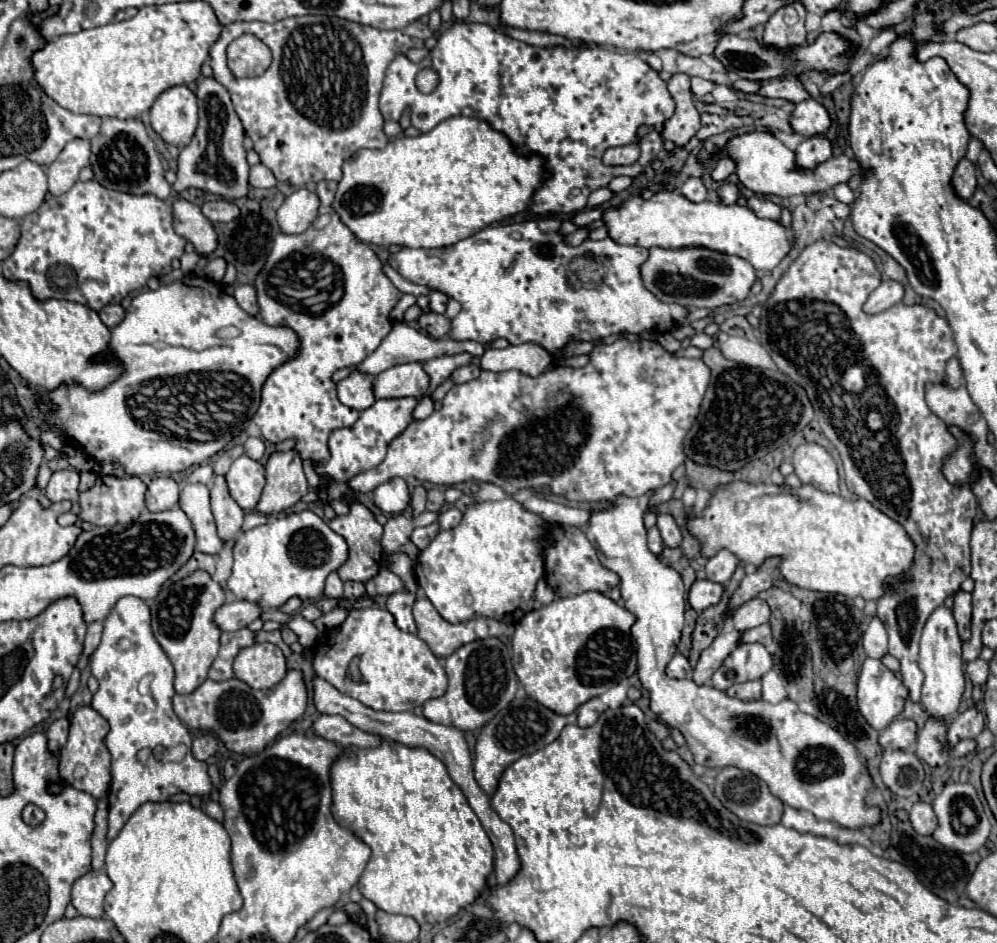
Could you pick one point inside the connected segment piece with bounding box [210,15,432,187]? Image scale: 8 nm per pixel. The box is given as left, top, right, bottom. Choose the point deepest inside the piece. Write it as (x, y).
(317, 104)

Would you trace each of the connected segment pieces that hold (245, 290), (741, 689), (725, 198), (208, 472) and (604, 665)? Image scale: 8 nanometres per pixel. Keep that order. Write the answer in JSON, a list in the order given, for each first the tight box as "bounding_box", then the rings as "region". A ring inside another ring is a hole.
[{"bounding_box":[234,285,260,317],"region":[[[236,285],[234,289],[234,297],[238,301],[238,305],[252,317],[258,315],[260,307],[258,307],[258,299],[256,299],[256,289],[252,285]]]},{"bounding_box":[726,681,762,701],"region":[[[744,681],[744,683],[732,685],[730,689],[726,689],[726,693],[730,697],[752,701],[752,699],[760,699],[762,697],[762,687],[760,687],[760,681]]]},{"bounding_box":[718,183,738,205],"region":[[[726,183],[726,185],[722,185],[722,187],[718,189],[718,195],[720,195],[722,203],[730,205],[730,203],[736,203],[736,199],[738,199],[738,189],[736,189],[734,185]]]},{"bounding_box":[188,463,214,483],"region":[[[204,463],[204,465],[196,467],[196,469],[188,475],[188,481],[190,481],[190,483],[210,483],[212,477],[214,477],[212,467],[210,467],[208,463]]]},{"bounding_box":[512,591,636,715],"region":[[[588,591],[574,597],[556,599],[550,605],[534,609],[522,617],[512,635],[512,665],[514,671],[526,689],[526,693],[540,701],[540,705],[552,709],[554,713],[568,715],[574,713],[582,703],[592,697],[600,697],[610,687],[618,685],[622,679],[628,679],[636,673],[636,641],[630,635],[630,627],[636,617],[624,607],[616,605],[602,593]]]}]

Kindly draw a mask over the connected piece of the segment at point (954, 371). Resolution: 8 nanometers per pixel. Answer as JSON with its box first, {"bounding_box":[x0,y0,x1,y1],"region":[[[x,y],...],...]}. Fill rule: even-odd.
{"bounding_box":[944,357,962,389],"region":[[[952,357],[946,365],[946,375],[944,375],[944,383],[952,389],[958,389],[962,385],[962,367],[960,361],[956,357]]]}

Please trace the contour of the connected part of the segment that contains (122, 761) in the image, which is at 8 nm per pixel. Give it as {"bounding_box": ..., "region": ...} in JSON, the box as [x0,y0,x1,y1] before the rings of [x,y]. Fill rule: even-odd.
{"bounding_box":[90,595,212,841],"region":[[[128,595],[128,597],[122,597],[120,601],[116,601],[116,605],[110,609],[108,617],[104,619],[102,643],[98,645],[98,649],[90,657],[90,671],[100,683],[98,691],[92,697],[92,707],[110,723],[110,733],[104,739],[108,751],[112,753],[112,785],[110,785],[110,795],[108,795],[108,803],[110,803],[108,841],[112,841],[120,833],[120,829],[124,827],[128,817],[146,801],[168,801],[176,793],[188,793],[188,795],[198,795],[202,799],[208,799],[208,793],[212,789],[210,777],[206,773],[208,765],[204,761],[198,761],[194,755],[186,755],[192,747],[192,737],[190,737],[188,729],[180,723],[176,713],[172,711],[174,689],[172,689],[170,681],[172,681],[174,669],[172,669],[170,659],[166,657],[166,653],[160,649],[158,641],[152,635],[150,609],[148,609],[144,599]],[[144,675],[158,675],[160,689],[158,689],[156,699],[152,695],[140,695],[138,681]],[[144,749],[150,749],[150,751],[162,749],[162,753],[168,749],[170,751],[170,763],[160,763],[162,757],[158,757],[156,753],[152,753],[152,757],[148,757],[146,761],[140,761],[138,753]]]}

